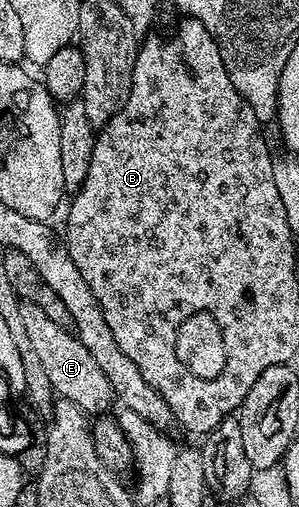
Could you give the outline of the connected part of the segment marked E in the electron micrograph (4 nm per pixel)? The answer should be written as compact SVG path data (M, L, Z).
M36 301L21 302L19 312L26 337L29 338L30 345L33 346L34 353L37 354L38 361L50 380L53 392L78 405L85 414L105 414L105 410L114 403L114 391L88 349L84 348L71 330L54 323Z

